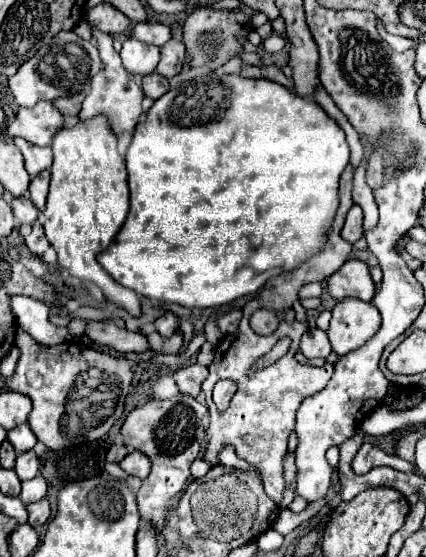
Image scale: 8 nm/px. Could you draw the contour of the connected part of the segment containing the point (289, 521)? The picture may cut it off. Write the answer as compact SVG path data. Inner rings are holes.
M322 498L309 503L308 506L299 513L294 513L289 509L282 510L273 523L273 529L282 535L287 535L300 524L317 514L325 505L327 505L327 501L325 498Z

